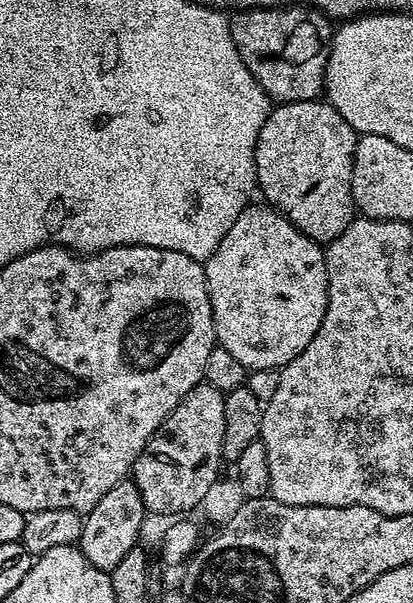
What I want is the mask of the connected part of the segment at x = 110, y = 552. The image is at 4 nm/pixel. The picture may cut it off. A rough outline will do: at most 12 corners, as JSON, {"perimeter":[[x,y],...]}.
{"perimeter":[[116,483],[84,516],[79,550],[112,572],[138,546],[147,512]]}

